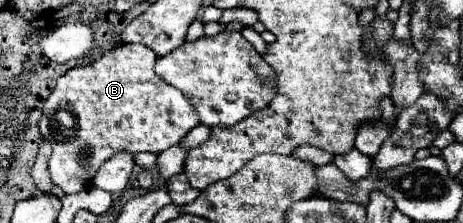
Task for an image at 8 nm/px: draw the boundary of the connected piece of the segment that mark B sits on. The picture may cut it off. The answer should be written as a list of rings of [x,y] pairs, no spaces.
[[[121,44],[111,52],[105,52],[99,60],[77,66],[65,72],[51,96],[43,106],[43,118],[39,122],[41,136],[51,144],[53,156],[49,158],[49,172],[55,186],[59,186],[65,194],[79,192],[87,186],[99,166],[107,162],[119,150],[127,152],[163,152],[169,146],[175,146],[191,128],[199,124],[199,118],[187,98],[167,82],[163,82],[155,74],[157,54],[145,44]]]

